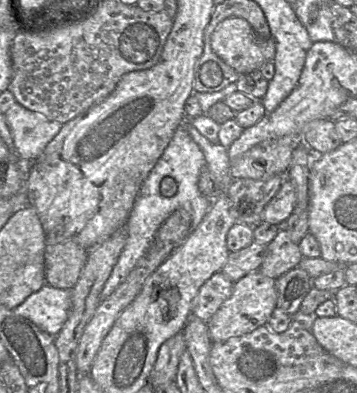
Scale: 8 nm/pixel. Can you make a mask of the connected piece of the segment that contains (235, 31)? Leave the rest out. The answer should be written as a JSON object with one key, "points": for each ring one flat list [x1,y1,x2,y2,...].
{"points":[[241,17,220,22,210,37,212,50,239,74,249,74,264,63,273,62,276,47,272,37,263,39]]}

